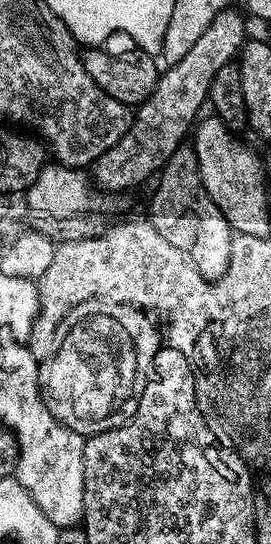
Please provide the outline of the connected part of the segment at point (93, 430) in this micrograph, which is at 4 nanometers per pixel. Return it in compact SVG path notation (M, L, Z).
M85 299L70 313L73 324L65 336L56 340L53 356L40 360L39 385L41 396L51 414L75 433L86 437L121 427L139 409L139 397L149 380L149 370L163 339L157 336L146 312L126 303L111 303L104 299Z

